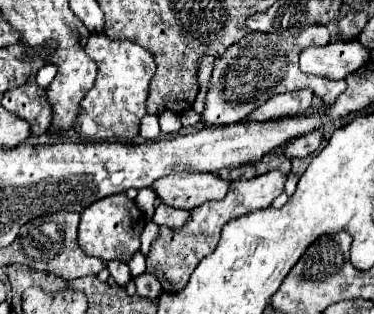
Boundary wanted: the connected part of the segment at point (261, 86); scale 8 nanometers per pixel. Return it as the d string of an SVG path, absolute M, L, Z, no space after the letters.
M313 25L297 37L279 37L279 35L249 31L241 41L233 43L225 51L225 55L215 57L205 109L201 113L205 125L223 127L241 123L249 117L249 113L253 113L273 95L299 89L311 89L325 105L333 105L337 97L347 89L347 81L345 79L329 81L317 75L307 75L299 69L299 53L301 53L299 49L315 45L325 47L327 43L329 43L329 31L323 25Z

